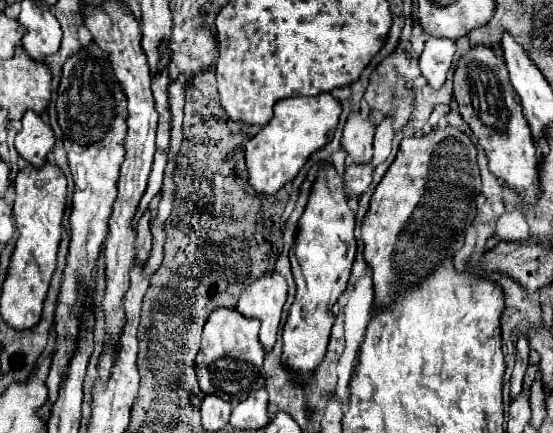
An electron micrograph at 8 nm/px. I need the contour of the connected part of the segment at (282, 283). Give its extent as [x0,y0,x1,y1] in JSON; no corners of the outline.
[236,272,288,352]

